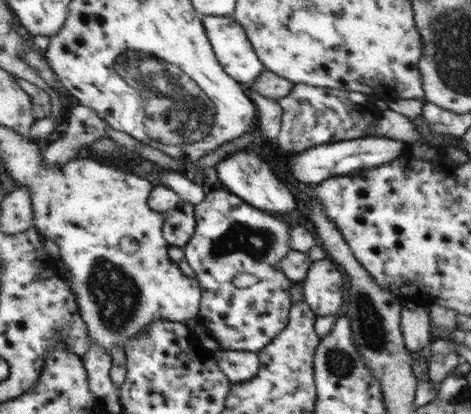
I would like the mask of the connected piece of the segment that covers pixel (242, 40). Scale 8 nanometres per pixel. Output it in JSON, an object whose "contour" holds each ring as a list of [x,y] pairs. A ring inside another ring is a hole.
{"contour":[[[234,16],[204,18],[208,35],[227,72],[240,83],[253,85],[264,67],[247,28]]]}

